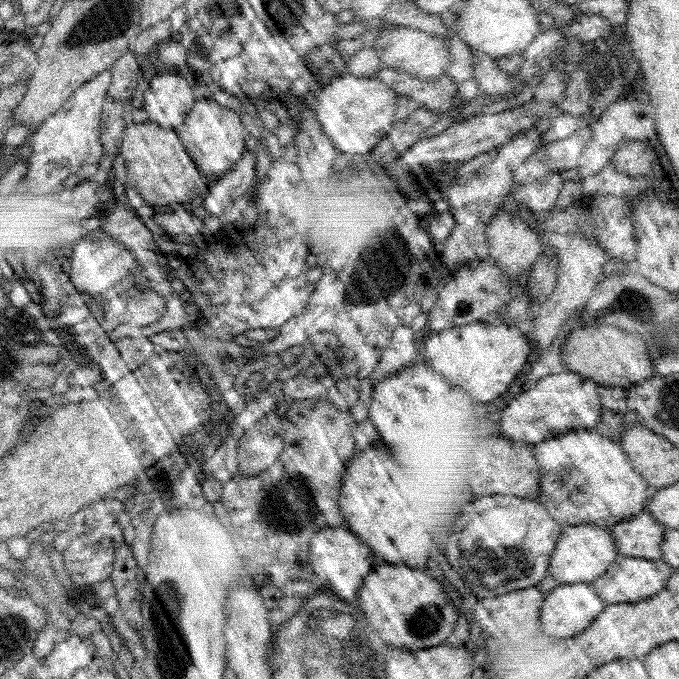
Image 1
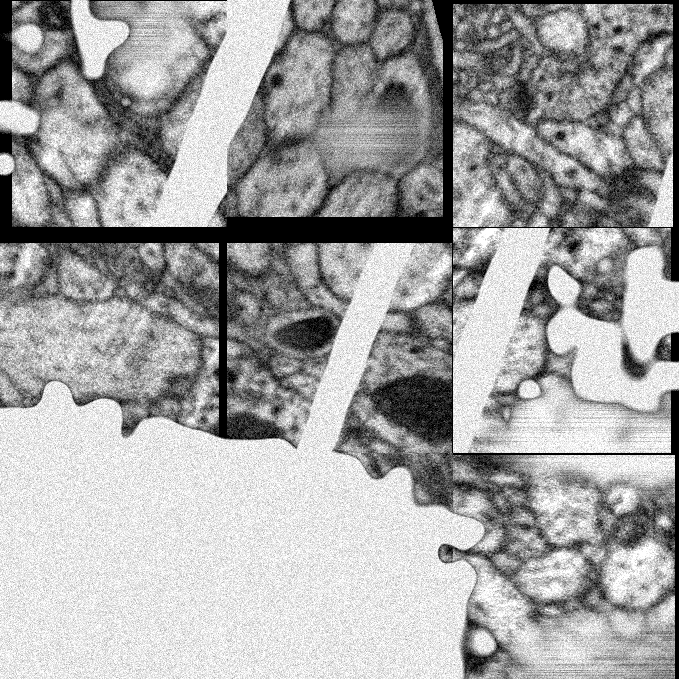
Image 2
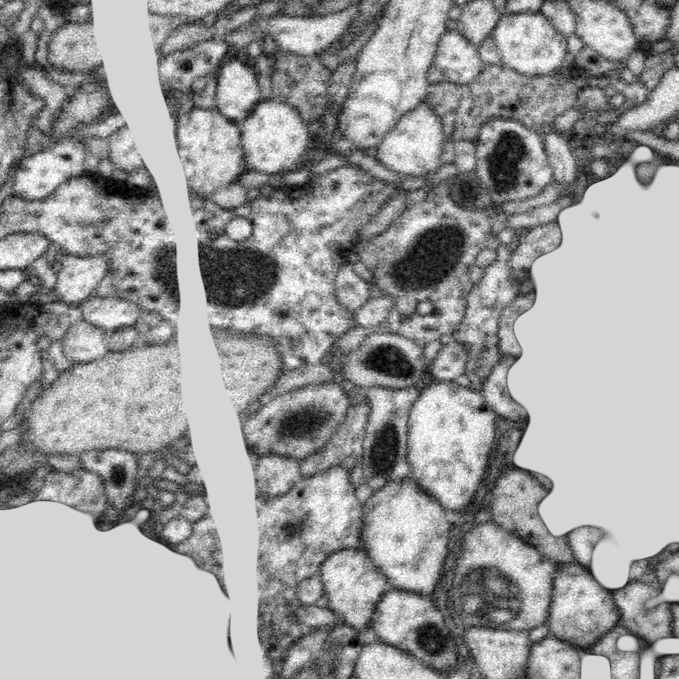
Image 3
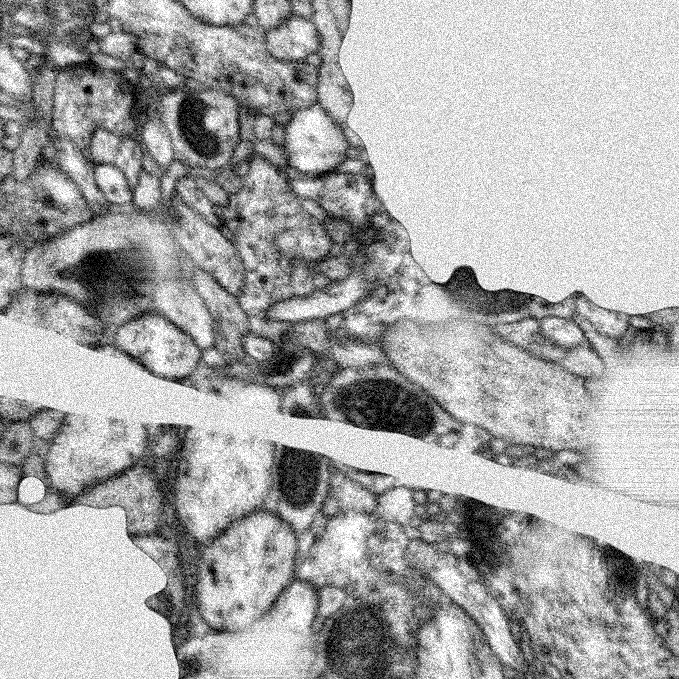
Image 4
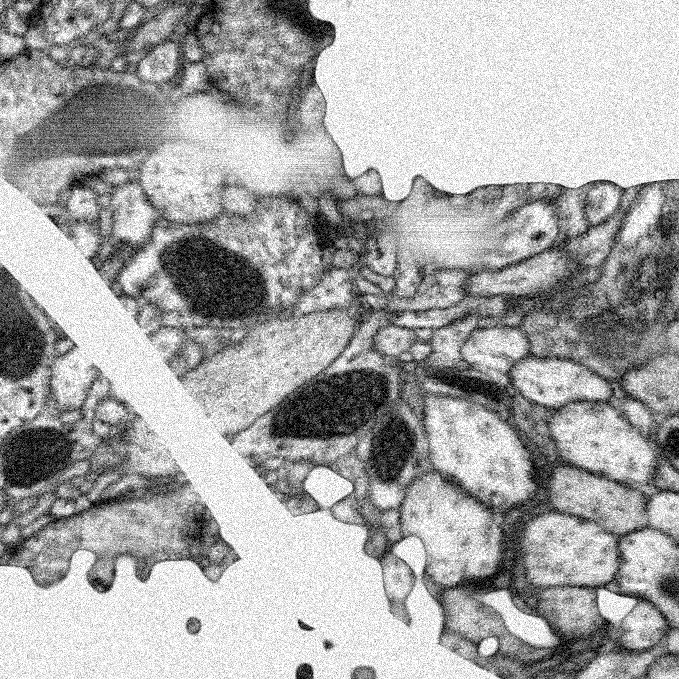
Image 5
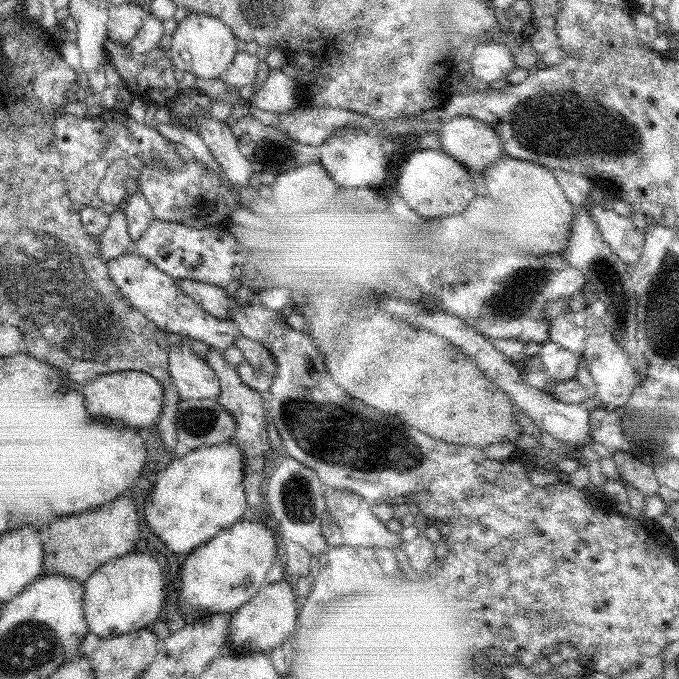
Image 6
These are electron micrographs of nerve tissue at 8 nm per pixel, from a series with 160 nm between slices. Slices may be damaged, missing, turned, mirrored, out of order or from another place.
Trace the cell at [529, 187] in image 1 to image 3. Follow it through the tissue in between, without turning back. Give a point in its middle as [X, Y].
[540, 247]

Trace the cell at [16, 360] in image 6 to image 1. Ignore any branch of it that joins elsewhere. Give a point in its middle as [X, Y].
[613, 357]

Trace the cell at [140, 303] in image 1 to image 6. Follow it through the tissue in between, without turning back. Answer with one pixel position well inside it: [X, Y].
[561, 366]

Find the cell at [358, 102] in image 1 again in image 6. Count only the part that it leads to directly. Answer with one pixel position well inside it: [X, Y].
[305, 189]

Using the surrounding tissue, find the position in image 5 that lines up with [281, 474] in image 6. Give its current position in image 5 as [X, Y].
[407, 435]

